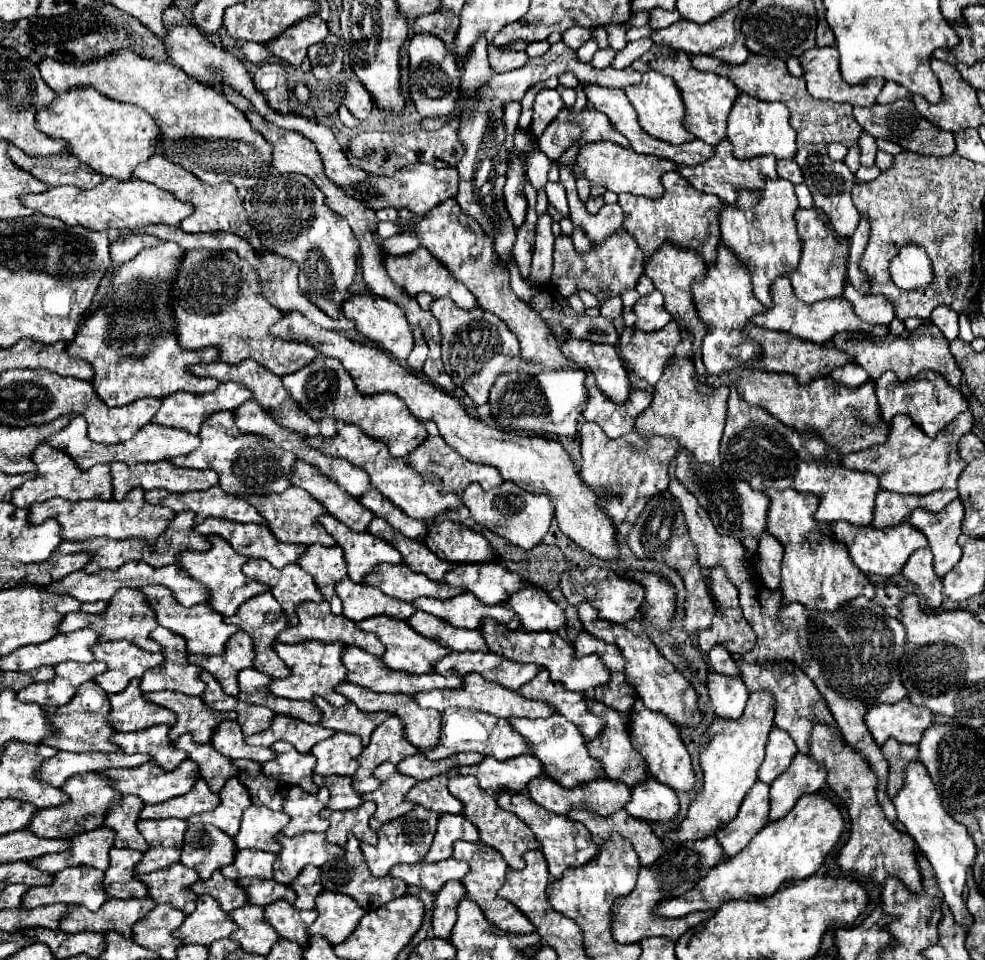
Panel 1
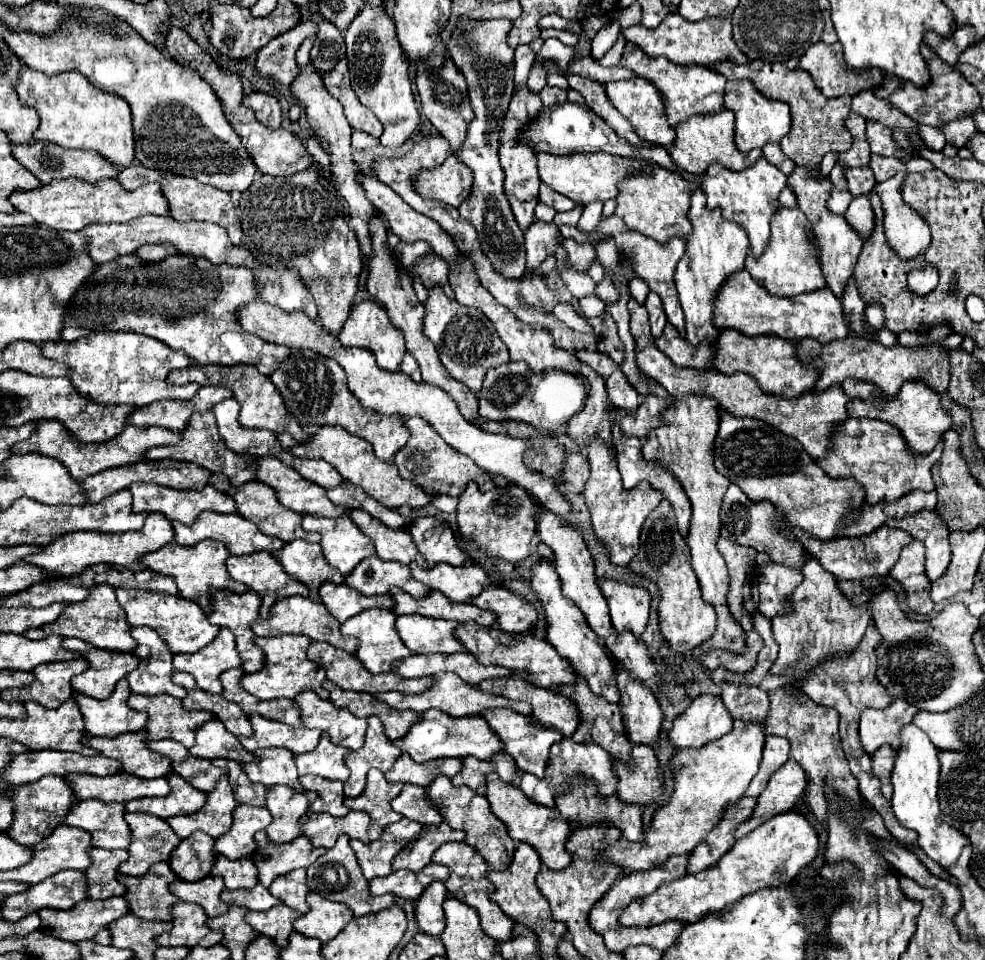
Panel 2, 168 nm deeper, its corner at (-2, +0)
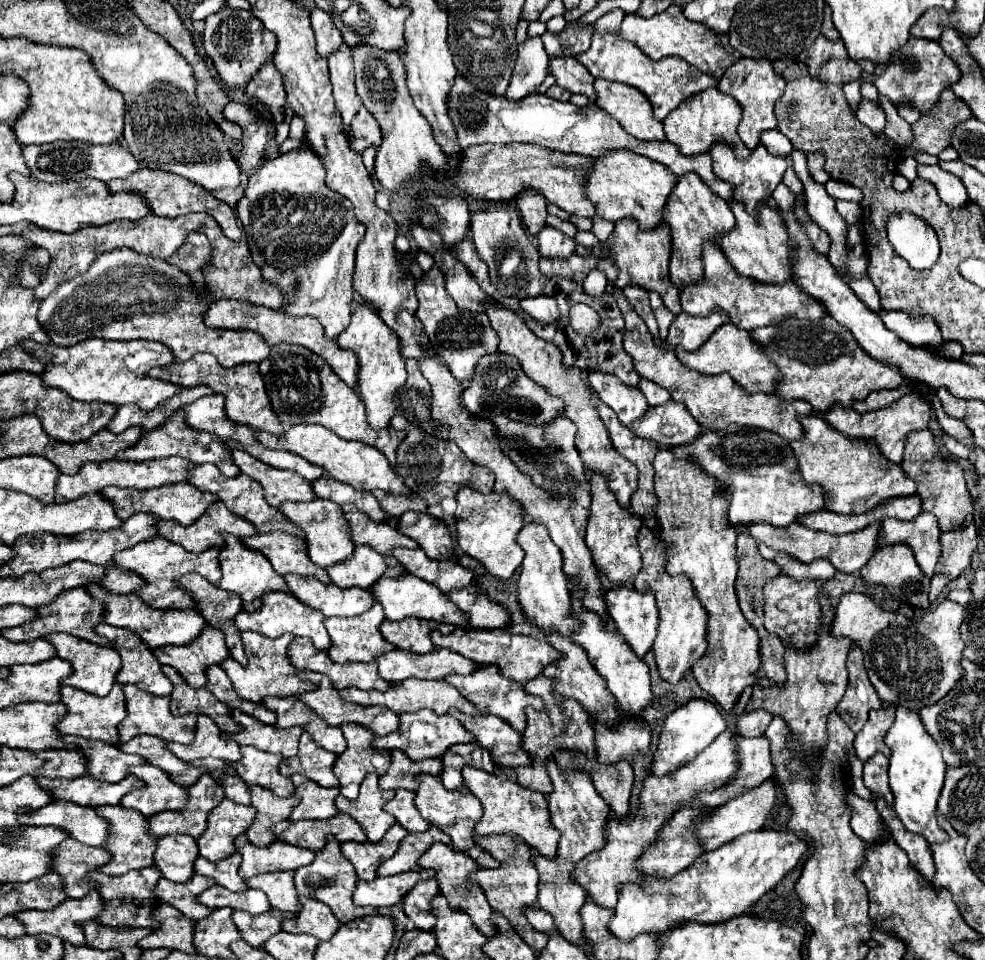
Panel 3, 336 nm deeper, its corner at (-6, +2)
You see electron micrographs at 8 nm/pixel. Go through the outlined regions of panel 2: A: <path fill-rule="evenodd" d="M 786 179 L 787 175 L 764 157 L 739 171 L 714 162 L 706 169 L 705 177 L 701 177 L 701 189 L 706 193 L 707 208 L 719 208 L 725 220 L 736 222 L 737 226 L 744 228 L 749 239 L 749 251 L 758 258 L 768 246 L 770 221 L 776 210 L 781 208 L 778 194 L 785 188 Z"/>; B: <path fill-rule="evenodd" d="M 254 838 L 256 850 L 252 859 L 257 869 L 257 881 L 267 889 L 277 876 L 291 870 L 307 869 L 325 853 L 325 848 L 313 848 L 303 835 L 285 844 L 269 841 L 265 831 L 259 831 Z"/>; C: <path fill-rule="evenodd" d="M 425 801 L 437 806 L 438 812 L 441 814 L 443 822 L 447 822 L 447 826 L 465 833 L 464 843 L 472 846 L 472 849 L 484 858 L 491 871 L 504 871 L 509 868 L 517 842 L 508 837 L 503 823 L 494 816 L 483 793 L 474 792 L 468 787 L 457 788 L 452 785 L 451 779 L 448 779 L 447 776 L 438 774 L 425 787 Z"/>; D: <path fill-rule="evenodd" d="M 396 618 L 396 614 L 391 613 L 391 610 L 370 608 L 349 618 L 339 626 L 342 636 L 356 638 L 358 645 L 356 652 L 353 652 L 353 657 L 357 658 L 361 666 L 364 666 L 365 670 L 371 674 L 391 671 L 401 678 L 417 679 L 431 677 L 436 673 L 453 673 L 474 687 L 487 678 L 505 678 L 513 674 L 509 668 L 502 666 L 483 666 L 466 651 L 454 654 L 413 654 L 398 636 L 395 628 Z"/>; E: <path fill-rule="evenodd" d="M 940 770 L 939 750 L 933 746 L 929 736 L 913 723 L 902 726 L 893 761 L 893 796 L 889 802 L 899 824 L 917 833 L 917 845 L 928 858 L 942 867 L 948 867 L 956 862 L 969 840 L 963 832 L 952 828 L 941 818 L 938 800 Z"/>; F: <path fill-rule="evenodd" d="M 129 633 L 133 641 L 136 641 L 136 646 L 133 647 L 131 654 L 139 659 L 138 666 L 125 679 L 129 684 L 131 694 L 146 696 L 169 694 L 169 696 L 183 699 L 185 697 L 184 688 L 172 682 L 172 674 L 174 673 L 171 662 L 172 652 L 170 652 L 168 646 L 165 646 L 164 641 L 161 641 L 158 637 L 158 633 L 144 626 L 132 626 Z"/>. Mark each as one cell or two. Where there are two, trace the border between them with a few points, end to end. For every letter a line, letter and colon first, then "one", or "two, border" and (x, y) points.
A: one
B: one
C: one
D: two, border (412, 654), (397, 659), (391, 665), (391, 670)
E: one
F: one

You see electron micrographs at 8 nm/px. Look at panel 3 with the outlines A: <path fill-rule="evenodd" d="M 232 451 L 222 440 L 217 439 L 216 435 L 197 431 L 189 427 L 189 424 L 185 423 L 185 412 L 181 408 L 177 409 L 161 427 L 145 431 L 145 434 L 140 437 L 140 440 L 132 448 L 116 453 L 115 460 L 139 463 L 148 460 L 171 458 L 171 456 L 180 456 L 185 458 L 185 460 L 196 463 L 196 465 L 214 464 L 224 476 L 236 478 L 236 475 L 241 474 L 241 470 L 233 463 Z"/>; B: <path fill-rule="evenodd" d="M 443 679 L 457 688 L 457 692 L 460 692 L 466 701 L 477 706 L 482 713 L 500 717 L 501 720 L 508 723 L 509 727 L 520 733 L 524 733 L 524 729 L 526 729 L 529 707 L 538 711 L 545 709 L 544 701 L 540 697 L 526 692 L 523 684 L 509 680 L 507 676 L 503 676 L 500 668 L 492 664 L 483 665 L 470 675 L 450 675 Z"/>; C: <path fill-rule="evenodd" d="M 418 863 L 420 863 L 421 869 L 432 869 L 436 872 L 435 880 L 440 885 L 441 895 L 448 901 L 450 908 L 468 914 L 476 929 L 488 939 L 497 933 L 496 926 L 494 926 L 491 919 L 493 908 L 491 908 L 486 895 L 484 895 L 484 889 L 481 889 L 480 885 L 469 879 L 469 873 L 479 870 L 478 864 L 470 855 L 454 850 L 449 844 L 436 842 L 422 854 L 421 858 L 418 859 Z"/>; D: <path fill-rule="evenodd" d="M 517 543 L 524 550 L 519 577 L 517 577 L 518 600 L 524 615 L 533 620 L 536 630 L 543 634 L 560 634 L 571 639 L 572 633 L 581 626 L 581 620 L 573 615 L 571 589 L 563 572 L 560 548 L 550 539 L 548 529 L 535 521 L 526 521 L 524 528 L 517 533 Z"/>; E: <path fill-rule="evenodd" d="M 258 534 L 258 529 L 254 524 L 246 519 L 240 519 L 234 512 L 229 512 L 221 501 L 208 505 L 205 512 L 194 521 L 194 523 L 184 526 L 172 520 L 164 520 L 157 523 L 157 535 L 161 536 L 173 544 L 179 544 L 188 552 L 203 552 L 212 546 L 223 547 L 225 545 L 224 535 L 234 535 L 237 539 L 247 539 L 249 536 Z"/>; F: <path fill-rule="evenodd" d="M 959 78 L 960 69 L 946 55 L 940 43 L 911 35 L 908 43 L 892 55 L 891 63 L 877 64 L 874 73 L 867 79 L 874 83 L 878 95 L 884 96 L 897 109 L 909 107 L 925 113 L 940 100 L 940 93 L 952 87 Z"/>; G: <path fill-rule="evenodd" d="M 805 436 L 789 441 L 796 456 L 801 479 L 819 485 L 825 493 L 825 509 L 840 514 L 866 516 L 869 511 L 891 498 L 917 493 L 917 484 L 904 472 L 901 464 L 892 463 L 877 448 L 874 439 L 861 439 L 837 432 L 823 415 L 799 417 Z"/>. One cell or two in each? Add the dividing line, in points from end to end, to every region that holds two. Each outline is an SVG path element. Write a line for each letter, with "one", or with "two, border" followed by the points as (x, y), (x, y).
A: one
B: one
C: one
D: one
E: one
F: one
G: one

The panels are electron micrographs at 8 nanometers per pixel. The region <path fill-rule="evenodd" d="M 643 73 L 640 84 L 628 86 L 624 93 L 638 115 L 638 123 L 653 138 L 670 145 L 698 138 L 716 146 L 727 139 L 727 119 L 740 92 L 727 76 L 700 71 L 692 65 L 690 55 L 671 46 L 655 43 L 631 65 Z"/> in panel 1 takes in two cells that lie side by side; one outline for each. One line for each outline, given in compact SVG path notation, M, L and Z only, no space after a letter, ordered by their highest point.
M659 43L653 44L648 52L632 63L631 67L641 73L649 69L659 70L662 74L673 78L686 105L686 129L692 132L695 138L712 146L727 139L727 119L734 107L734 102L740 96L739 90L730 78L715 72L697 70L692 65L689 54Z
M649 69L643 73L640 84L628 86L623 90L631 106L638 115L638 123L653 138L658 138L670 145L678 145L695 140L694 134L686 129L686 105L676 82L671 76L659 70Z

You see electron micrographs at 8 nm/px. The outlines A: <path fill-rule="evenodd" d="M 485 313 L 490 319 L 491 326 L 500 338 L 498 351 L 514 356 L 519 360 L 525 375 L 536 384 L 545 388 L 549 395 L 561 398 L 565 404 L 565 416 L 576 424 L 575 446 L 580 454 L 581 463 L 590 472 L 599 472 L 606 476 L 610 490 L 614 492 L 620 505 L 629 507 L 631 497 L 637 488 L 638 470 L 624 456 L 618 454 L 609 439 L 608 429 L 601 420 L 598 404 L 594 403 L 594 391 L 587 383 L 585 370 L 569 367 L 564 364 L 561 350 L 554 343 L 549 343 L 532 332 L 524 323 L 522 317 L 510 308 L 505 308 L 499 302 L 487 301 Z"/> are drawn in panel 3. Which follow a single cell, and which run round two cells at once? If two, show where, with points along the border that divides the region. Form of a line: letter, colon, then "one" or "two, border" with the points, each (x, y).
A: one

